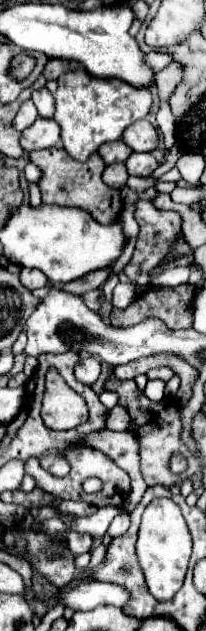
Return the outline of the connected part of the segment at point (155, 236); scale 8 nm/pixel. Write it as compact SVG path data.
M147 199L137 201L135 219L139 223L139 227L141 227L141 233L139 233L139 239L137 239L135 253L133 253L131 261L127 263L127 267L125 267L125 275L129 279L137 281L137 285L147 285L151 271L157 269L167 259L171 249L175 247L175 241L181 235L183 219L181 219L181 215L177 211L159 211L159 209L155 209L151 205L151 201L147 201Z

